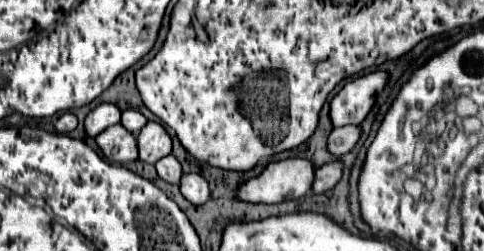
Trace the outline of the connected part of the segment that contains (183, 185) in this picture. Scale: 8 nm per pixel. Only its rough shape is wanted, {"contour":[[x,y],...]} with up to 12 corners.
{"contour":[[186,173],[180,191],[194,205],[210,197],[208,181]]}

